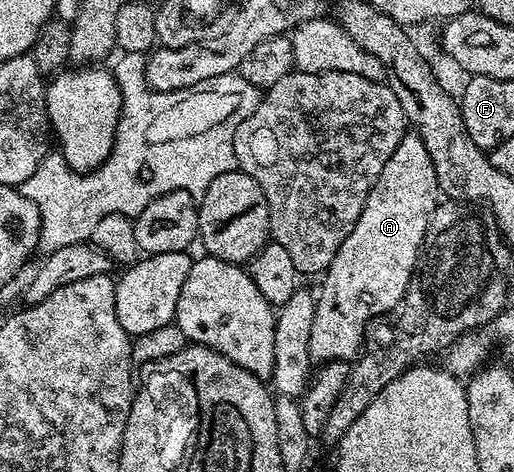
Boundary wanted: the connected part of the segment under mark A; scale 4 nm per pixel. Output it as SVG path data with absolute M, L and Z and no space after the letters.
M416 133L405 134L399 145L395 145L395 153L391 153L387 165L383 165L383 173L379 173L363 205L363 213L359 213L359 221L355 221L355 229L347 233L347 241L343 241L343 245L339 245L339 253L335 253L335 261L331 261L331 265L323 272L321 292L318 290L315 295L315 321L311 321L309 357L314 364L330 363L336 359L352 360L362 350L361 342L365 339L369 322L376 315L385 315L389 310L390 314L401 306L401 298L405 296L413 270L417 268L427 225L439 202L440 189L427 145Z

